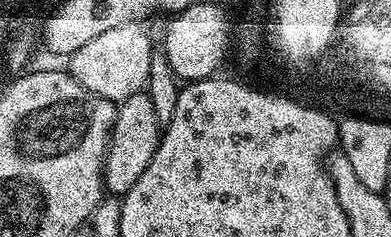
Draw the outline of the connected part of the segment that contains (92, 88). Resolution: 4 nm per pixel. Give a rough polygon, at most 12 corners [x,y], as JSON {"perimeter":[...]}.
{"perimeter":[[131,21],[70,54],[86,91],[122,103],[147,86],[154,45]]}

